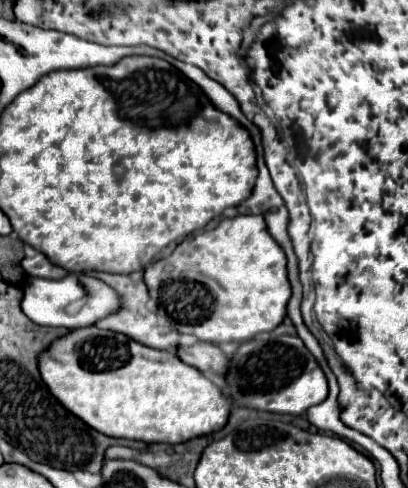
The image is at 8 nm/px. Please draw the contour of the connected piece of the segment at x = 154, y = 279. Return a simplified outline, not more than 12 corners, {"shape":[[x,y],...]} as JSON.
{"shape":[[224,218],[146,268],[164,324],[246,342],[286,318],[284,250]]}

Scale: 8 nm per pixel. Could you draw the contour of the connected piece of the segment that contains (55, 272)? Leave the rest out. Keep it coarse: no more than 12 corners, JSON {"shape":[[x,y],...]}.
{"shape":[[44,254],[24,258],[26,274],[38,278],[62,278],[68,274]]}

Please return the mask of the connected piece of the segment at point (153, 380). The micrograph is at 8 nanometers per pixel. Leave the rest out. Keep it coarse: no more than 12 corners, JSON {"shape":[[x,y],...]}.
{"shape":[[96,326],[40,354],[94,430],[180,444],[232,400],[174,350]]}

